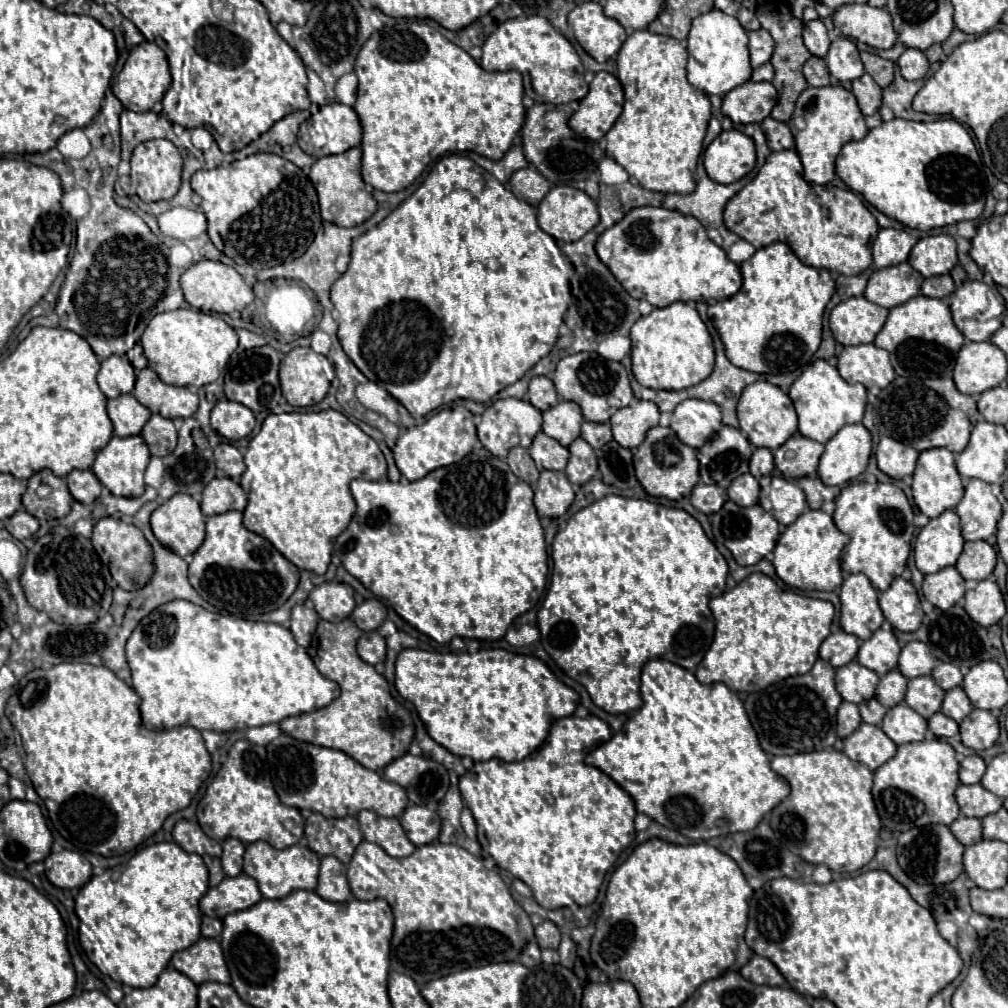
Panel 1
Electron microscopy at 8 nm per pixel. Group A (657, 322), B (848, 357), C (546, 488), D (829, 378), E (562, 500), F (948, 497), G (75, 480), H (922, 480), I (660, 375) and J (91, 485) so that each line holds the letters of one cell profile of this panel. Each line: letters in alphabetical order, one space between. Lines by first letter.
A I
B
C E
D
F H
G J

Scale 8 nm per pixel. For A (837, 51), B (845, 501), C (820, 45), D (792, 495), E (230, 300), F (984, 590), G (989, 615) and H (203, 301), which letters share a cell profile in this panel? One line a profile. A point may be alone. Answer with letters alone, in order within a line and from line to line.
A
B
C
D
E H
F G

